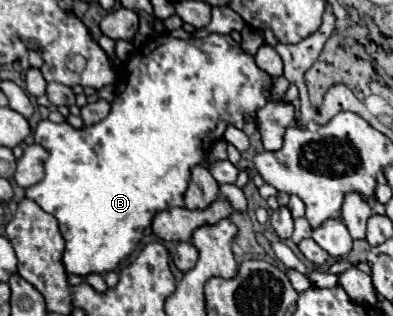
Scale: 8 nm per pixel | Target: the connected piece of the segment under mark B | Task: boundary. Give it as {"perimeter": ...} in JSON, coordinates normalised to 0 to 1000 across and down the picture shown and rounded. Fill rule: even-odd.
{"perimeter":[[[412,108],[321,196],[321,241],[310,215],[295,278],[300,310],[290,310],[285,348],[260,386],[193,411],[173,386],[137,392],[107,380],[87,411],[92,456],[122,475],[122,506],[112,519],[112,570],[76,589],[66,627],[87,627],[112,671],[142,684],[153,741],[168,759],[158,835],[173,873],[219,880],[224,867],[295,854],[300,835],[341,797],[366,747],[366,722],[387,709],[402,671],[448,652],[468,658],[468,601],[483,576],[483,538],[504,519],[524,519],[539,443],[560,443],[585,392],[621,405],[626,373],[641,373],[656,405],[651,348],[677,335],[692,241],[656,215],[646,177],[626,171],[585,114],[534,108],[504,127],[453,127],[433,108]]]}

